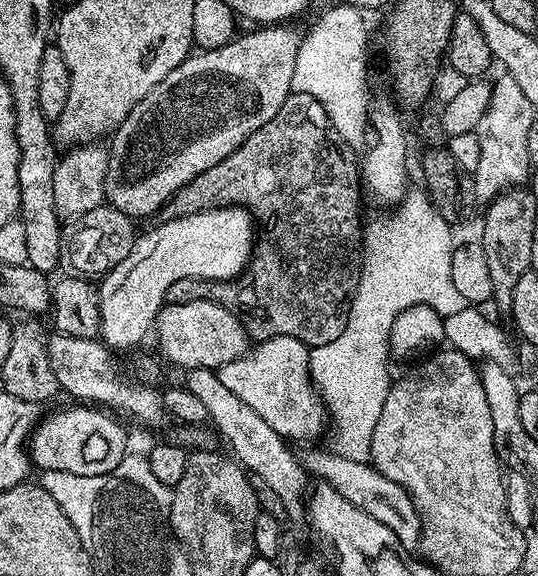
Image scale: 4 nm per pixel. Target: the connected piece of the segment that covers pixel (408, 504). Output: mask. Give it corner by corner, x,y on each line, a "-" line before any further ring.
308,450
304,455
299,455
298,459
305,471
311,477
313,474
313,479
332,485
341,496
350,500
350,504
354,504
354,508
362,508
362,512
374,516
374,520
381,524
386,524
386,528
390,528
390,532
398,536
405,550
415,551
420,545
420,513
406,488
382,476
382,472
378,472
375,466
368,462
355,462
325,450

